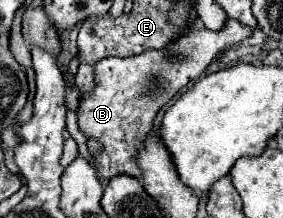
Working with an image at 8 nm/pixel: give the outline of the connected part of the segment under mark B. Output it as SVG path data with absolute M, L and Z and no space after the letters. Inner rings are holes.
M228 20L226 26L218 32L192 28L168 50L146 50L130 58L102 58L102 62L94 64L94 88L88 98L80 100L76 114L80 132L88 138L96 138L102 144L102 150L92 154L92 166L96 168L98 178L102 182L108 182L118 174L138 178L140 168L134 164L134 158L140 148L140 140L150 130L150 122L154 120L158 110L168 104L190 80L198 78L214 58L218 58L224 50L242 42L250 34L250 28L242 26L236 20ZM150 78L156 78L160 82L160 90L148 100L148 96L144 94Z

